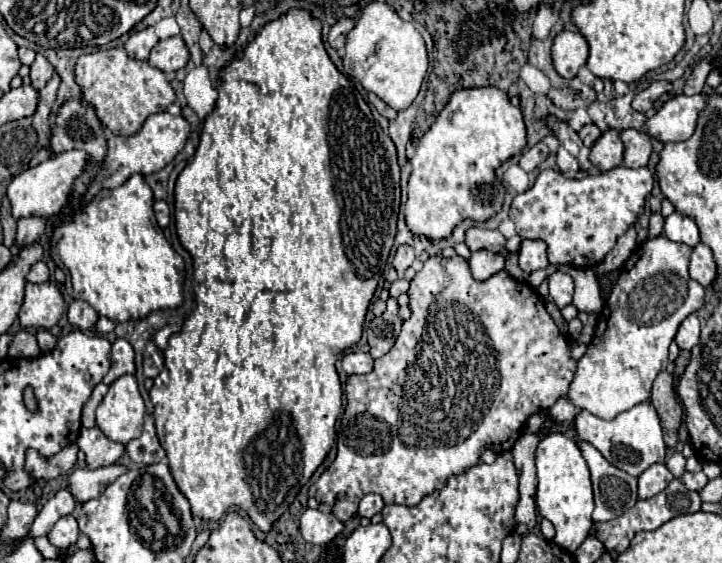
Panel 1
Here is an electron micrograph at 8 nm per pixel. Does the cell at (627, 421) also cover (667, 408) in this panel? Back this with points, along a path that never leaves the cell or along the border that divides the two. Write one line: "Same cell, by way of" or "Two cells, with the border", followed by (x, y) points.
Two cells, with the border (649, 401), (652, 403), (652, 406), (654, 406), (654, 408), (657, 410), (658, 416), (661, 418), (661, 425), (663, 428), (663, 439), (669, 451)

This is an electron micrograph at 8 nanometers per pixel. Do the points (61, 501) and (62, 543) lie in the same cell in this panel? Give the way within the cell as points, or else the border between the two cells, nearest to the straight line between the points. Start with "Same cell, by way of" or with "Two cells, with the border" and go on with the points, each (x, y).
Two cells, with the border (47, 536), (48, 532), (54, 527), (54, 524), (62, 516), (75, 514)

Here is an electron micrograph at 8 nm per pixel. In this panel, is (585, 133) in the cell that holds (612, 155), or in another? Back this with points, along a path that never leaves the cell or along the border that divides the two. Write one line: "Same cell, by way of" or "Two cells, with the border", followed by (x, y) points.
Two cells, with the border (590, 149), (592, 149), (592, 146), (594, 146), (594, 144), (598, 141), (598, 138), (600, 138), (600, 136), (603, 134), (603, 131)

